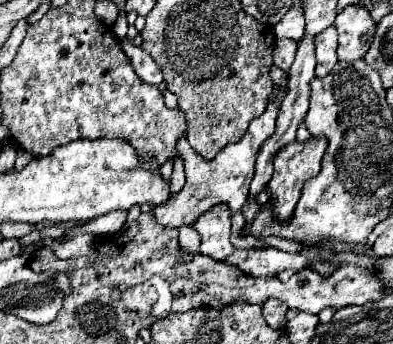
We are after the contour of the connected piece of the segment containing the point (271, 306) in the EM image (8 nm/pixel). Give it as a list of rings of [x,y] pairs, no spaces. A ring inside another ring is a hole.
[[[270,300],[270,302],[266,302],[266,304],[262,306],[262,314],[264,314],[266,322],[268,322],[272,328],[284,328],[284,324],[286,324],[286,318],[284,318],[286,310],[288,310],[288,308],[286,308],[284,304],[274,302],[274,300]]]

